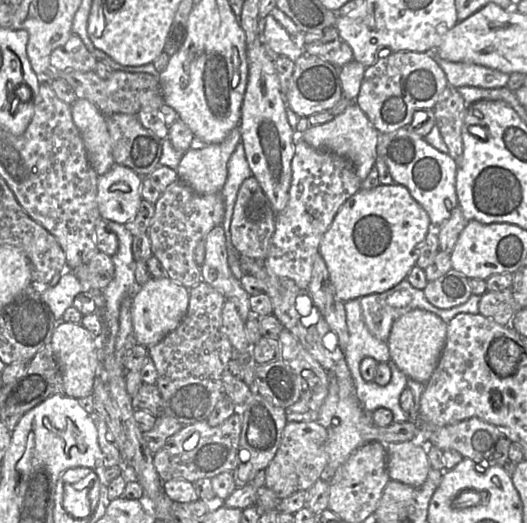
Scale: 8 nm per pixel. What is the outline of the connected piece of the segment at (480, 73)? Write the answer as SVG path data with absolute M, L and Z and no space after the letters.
M432 52L435 61L444 71L448 84L455 88L476 87L482 89L504 88L510 75L484 66L471 63L454 63L440 58Z

